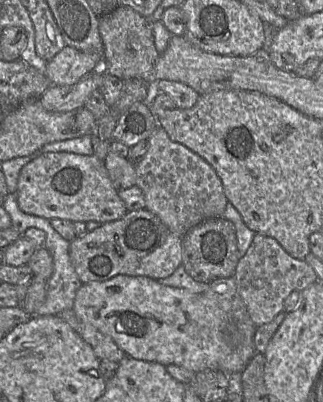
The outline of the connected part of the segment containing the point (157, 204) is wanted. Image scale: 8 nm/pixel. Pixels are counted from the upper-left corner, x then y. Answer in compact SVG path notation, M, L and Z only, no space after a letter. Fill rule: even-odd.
M160 126L147 143L144 158L135 166L136 185L144 194L147 210L181 237L204 220L223 217L228 199L221 179L208 162L184 145L173 142Z

